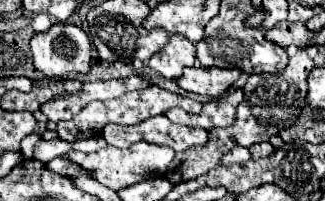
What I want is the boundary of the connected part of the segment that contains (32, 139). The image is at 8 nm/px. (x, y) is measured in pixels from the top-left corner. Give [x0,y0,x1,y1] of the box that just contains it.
[21,132,43,158]

